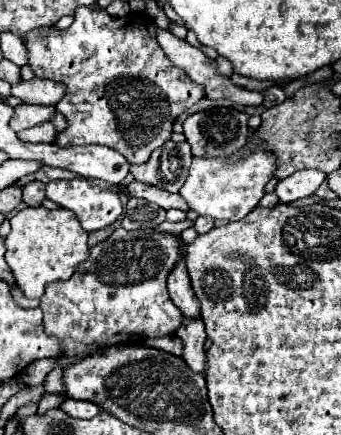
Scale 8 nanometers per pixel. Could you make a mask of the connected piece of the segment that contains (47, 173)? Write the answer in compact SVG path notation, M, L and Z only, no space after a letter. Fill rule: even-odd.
M44 166L38 172L24 176L24 178L18 180L16 182L16 186L22 188L28 182L34 180L41 181L44 184L46 184L47 182L52 180L57 180L57 179L72 180L74 178L81 178L81 177L78 176L77 174L74 174L74 172L71 172L66 169Z

